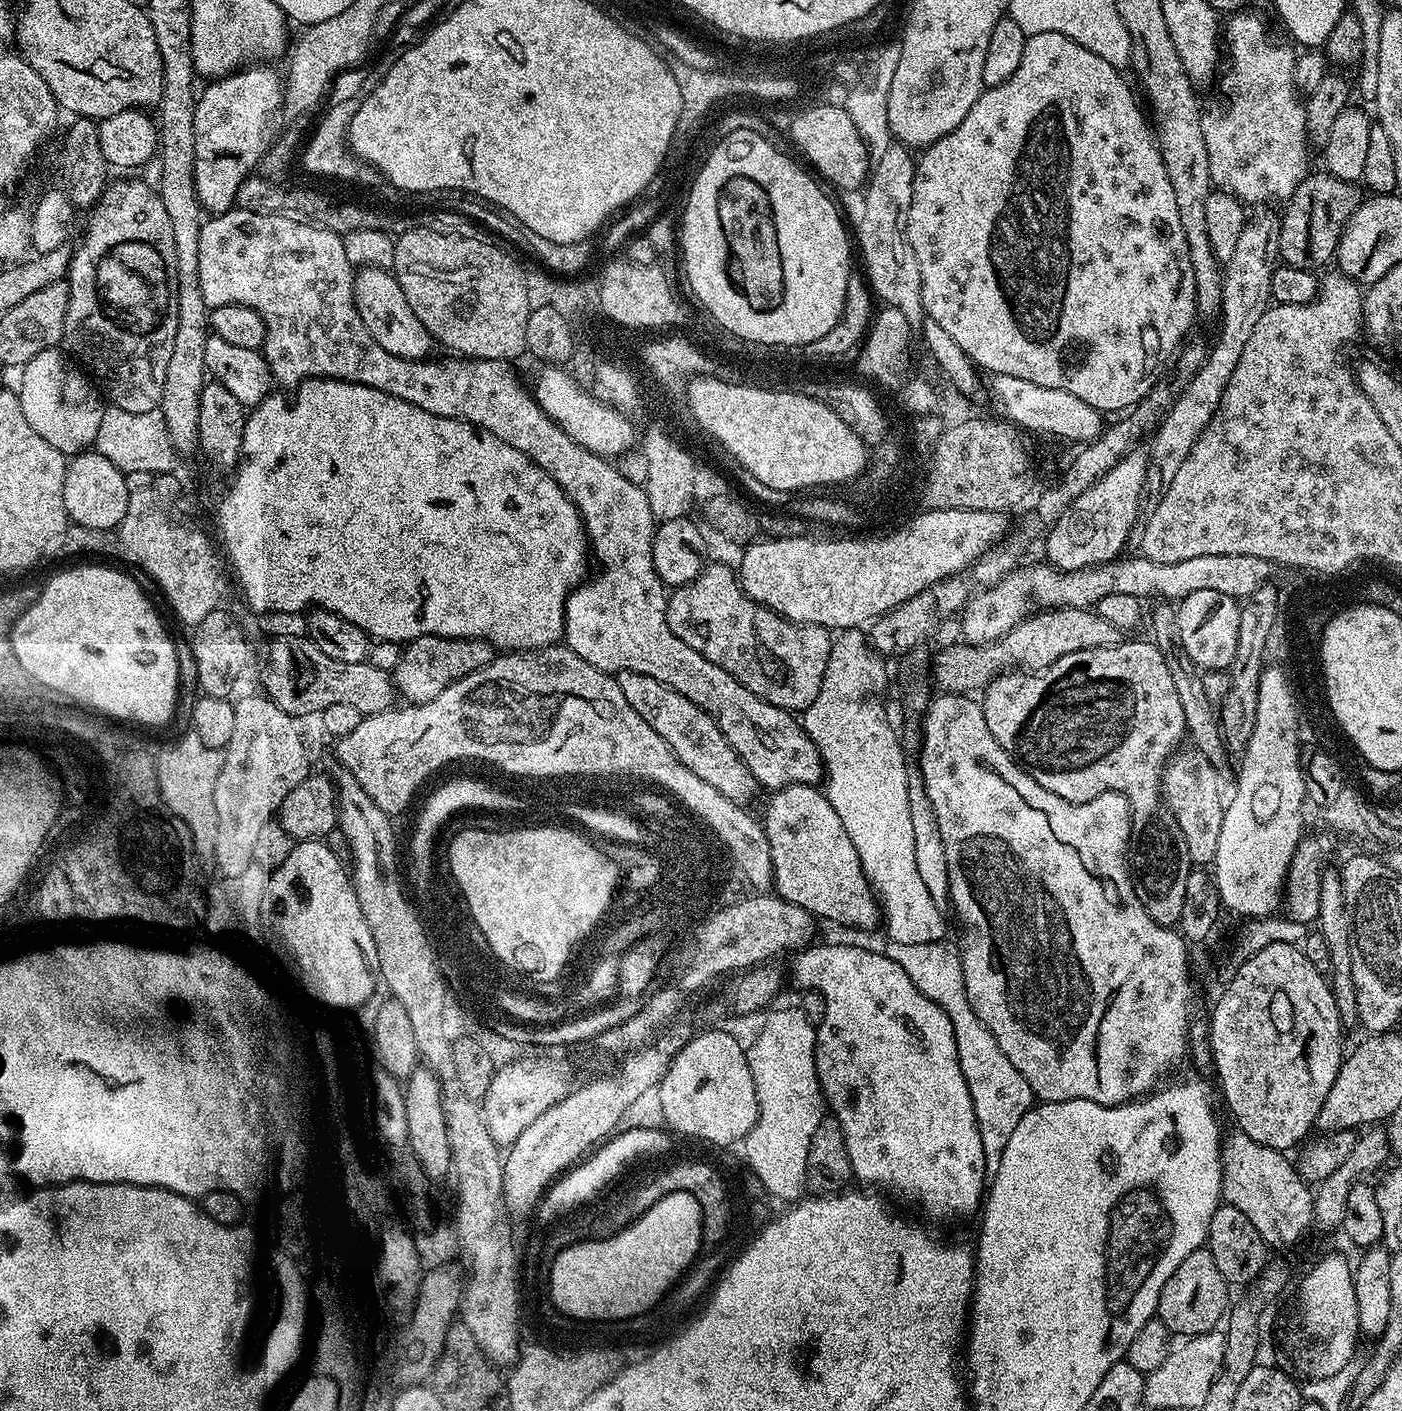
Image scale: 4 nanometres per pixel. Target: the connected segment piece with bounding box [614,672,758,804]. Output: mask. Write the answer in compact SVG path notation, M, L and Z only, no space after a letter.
M618 672L614 676L616 685L626 694L626 702L655 732L668 744L668 749L680 759L686 769L694 768L704 779L712 781L720 791L743 800L746 804L754 801L758 785L754 774L742 762L742 758L726 742L722 730L706 710L702 710L690 698L664 687L662 682L637 672Z

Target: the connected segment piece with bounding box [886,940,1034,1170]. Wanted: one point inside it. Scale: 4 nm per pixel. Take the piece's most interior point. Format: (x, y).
(1001, 1097)

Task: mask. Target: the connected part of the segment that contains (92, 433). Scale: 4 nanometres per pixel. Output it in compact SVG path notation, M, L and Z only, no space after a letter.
M57 347L36 354L23 365L21 372L18 395L30 426L51 445L52 440L56 440L54 448L65 456L79 455L89 449L95 443L106 407L99 389L89 384L89 377L63 349Z

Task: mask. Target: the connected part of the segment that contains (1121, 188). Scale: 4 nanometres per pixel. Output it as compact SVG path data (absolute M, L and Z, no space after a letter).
M1051 32L1029 36L1018 70L1014 70L1006 82L985 88L978 102L970 106L970 114L966 114L950 134L938 138L919 153L908 219L910 246L914 246L914 258L918 258L918 270L922 274L922 302L927 319L938 322L938 326L962 346L977 369L984 371L985 368L996 376L1026 378L1026 382L1038 382L1038 386L1066 390L1082 398L1082 402L1090 402L1090 406L1102 414L1123 413L1143 400L1154 383L1152 368L1160 368L1168 359L1168 363L1173 359L1174 353L1185 343L1184 335L1192 319L1198 316L1194 266L1190 266L1190 250L1186 246L1182 218L1178 218L1174 186L1170 186L1170 174L1166 174L1149 117L1143 107L1136 105L1135 94L1120 76L1123 76L1121 69L1110 66L1106 58L1066 38L1066 34Z

